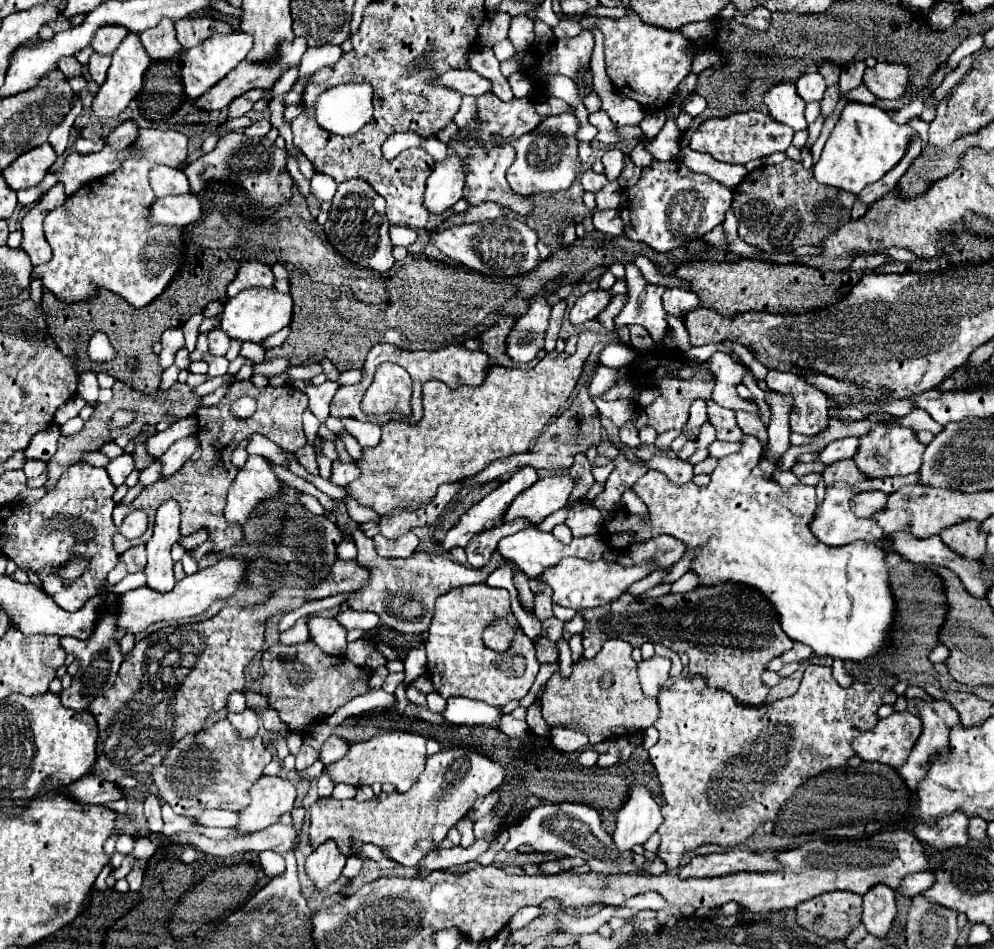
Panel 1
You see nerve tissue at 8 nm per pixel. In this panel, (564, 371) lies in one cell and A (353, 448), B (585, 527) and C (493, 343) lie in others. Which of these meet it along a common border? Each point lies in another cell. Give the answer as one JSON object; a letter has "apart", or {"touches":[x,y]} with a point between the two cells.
{"A":{"touches":[360,457]},"B":"apart","C":{"touches":[504,366]}}

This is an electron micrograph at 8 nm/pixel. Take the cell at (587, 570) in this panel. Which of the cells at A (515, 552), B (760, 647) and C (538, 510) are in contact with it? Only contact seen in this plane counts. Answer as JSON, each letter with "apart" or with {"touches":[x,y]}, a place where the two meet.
{"A":{"touches":[547,568]},"B":{"touches":[604,604]},"C":"apart"}

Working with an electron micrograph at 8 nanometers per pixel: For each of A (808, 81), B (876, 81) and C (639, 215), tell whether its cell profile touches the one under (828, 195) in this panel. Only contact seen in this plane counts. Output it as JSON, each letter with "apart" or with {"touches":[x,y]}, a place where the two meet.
{"A":"apart","B":"apart","C":{"touches":[732,198]}}

